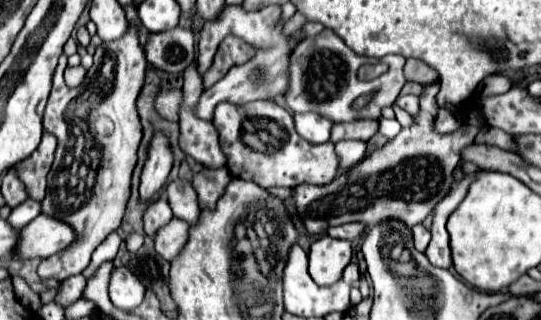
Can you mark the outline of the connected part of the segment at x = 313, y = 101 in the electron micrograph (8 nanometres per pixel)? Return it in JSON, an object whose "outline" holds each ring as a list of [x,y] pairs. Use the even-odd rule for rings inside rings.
{"outline":[[[322,30],[318,36],[304,38],[296,44],[296,48],[290,54],[290,66],[288,66],[288,90],[284,94],[286,108],[290,112],[316,112],[322,118],[328,118],[330,122],[354,122],[354,120],[380,120],[382,108],[392,106],[398,98],[400,90],[406,84],[404,78],[404,56],[384,56],[384,62],[390,66],[390,70],[374,80],[360,80],[358,70],[364,64],[370,64],[368,58],[356,54],[352,48],[348,48],[342,38],[338,38],[332,30]],[[376,92],[372,102],[360,110],[352,110],[352,102],[358,96]]]}

